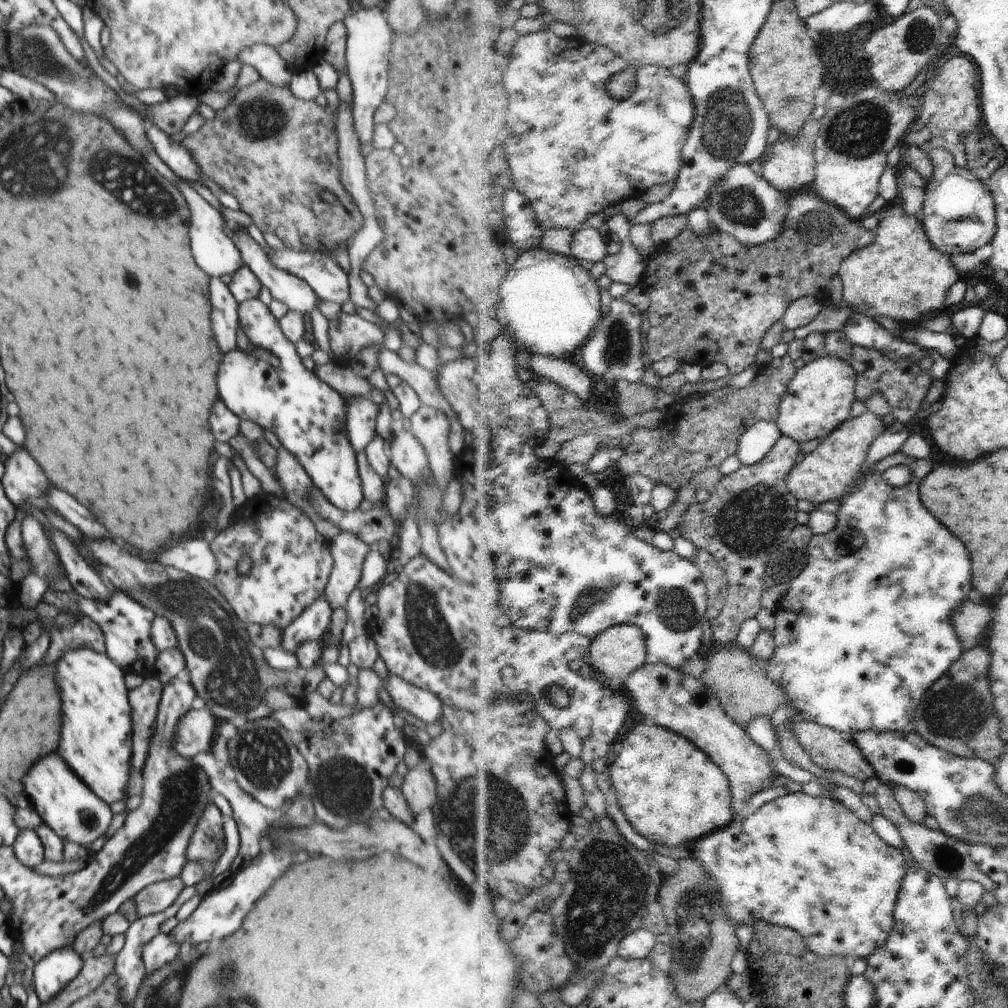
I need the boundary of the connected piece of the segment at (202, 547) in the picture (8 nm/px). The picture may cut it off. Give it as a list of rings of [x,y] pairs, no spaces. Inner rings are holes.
[[[190,538],[190,540],[180,540],[172,544],[166,552],[150,556],[136,552],[136,556],[144,562],[160,562],[162,566],[172,566],[176,570],[186,572],[190,576],[206,579],[208,582],[214,582],[214,576],[218,572],[216,558],[210,550],[210,543],[204,538]]]

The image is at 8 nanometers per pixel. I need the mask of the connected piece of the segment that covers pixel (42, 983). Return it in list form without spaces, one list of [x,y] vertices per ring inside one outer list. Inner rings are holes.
[[[70,946],[60,948],[44,956],[34,966],[32,982],[42,1003],[50,1002],[58,992],[62,992],[72,982],[83,967],[83,960]]]

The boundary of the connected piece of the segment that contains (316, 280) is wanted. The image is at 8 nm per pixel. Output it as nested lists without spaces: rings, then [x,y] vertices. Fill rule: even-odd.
[[[292,249],[270,250],[268,260],[300,280],[304,280],[320,300],[342,305],[350,300],[348,274],[335,258],[324,252],[296,252]]]

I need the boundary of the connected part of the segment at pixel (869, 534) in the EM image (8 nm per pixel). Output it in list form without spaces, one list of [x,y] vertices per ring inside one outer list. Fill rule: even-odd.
[[[900,451],[886,458],[884,462],[876,464],[876,470],[868,472],[868,476],[860,476],[859,480],[850,489],[850,492],[843,498],[844,504],[837,512],[838,526],[828,534],[815,535],[810,544],[810,560],[807,570],[796,580],[791,582],[792,588],[788,596],[776,607],[776,629],[774,630],[775,644],[777,646],[774,656],[769,661],[769,670],[772,680],[780,682],[782,688],[789,696],[789,708],[794,712],[806,712],[813,720],[825,727],[834,728],[842,732],[862,732],[862,730],[878,730],[878,732],[904,732],[906,726],[915,720],[916,711],[920,708],[920,700],[924,692],[936,682],[948,668],[960,659],[962,654],[962,642],[958,640],[954,632],[952,612],[956,612],[968,592],[972,590],[972,560],[967,545],[963,543],[951,531],[946,528],[923,504],[920,496],[922,482],[934,470],[932,460],[912,458]],[[896,466],[912,466],[914,468],[914,480],[908,486],[892,486],[886,480],[885,474]],[[858,531],[861,535],[856,538],[852,532]]]

